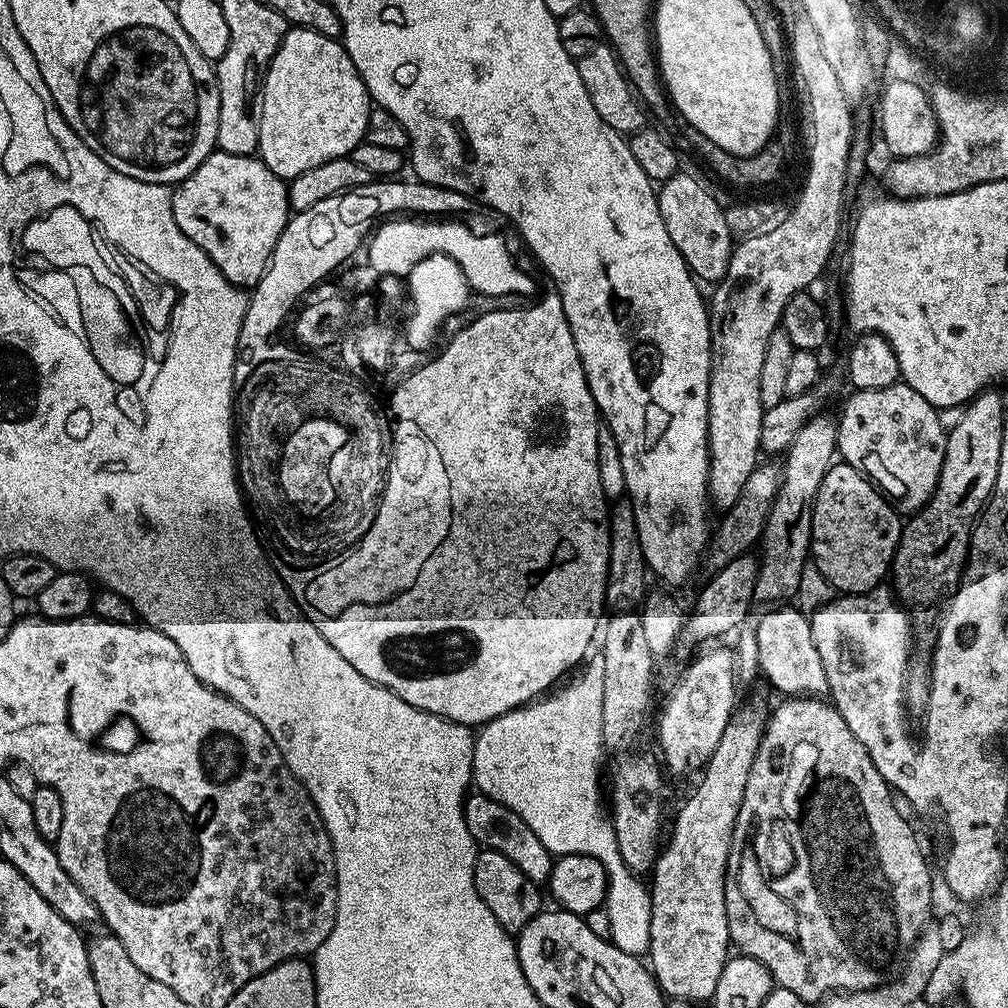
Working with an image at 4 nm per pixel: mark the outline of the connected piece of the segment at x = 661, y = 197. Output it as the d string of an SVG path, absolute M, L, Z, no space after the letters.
M678 170L669 180L659 185L656 201L662 222L666 222L666 234L670 234L670 242L678 246L678 254L682 254L686 266L697 281L723 280L732 257L734 238L730 234L730 226L726 226L724 209L710 194L706 194L702 179Z

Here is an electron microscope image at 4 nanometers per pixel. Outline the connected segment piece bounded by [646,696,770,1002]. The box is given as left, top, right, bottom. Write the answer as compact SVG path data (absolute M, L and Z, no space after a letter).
M756 696L744 709L733 711L730 722L726 722L726 730L722 730L722 738L710 754L710 758L703 765L704 777L696 784L696 789L688 796L688 801L676 812L676 821L672 824L672 837L667 837L662 851L656 858L656 866L650 876L650 891L652 893L652 913L650 914L650 946L646 956L650 961L650 971L656 977L656 985L660 987L665 997L673 1000L691 1000L693 1002L711 1001L714 990L718 990L718 978L722 978L722 966L730 955L730 941L728 939L728 919L726 918L726 874L728 873L728 859L730 858L730 846L734 826L738 822L738 810L742 810L742 798L746 794L746 781L750 778L750 766L754 766L754 758L758 754L758 746L764 737L764 728L768 725L770 715L770 704L767 704L762 697Z

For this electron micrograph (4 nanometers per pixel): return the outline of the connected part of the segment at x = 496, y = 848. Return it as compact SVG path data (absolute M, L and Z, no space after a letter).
M469 795L465 799L464 821L477 845L498 854L506 854L506 858L510 858L510 862L514 862L514 866L526 874L526 878L530 878L537 886L543 885L552 873L552 853L546 850L546 846L542 846L542 841L534 834L534 830L530 830L530 826L526 826L526 822L522 822L514 810L494 802L486 795L475 795Z

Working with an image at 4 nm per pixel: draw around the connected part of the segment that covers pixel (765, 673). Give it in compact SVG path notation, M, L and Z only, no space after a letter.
M776 606L764 610L760 621L754 624L758 638L760 676L768 679L784 698L824 698L828 696L826 666L814 646L812 621L792 606Z

